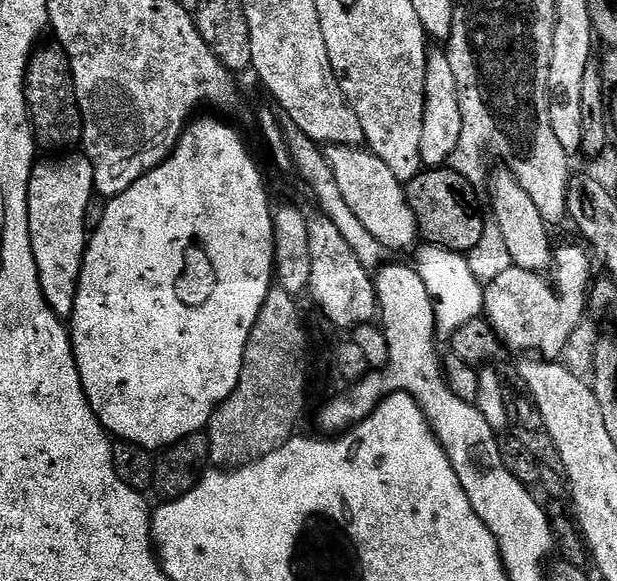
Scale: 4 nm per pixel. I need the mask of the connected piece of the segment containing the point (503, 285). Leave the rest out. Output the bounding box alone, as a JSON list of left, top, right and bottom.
[484,245,592,360]

